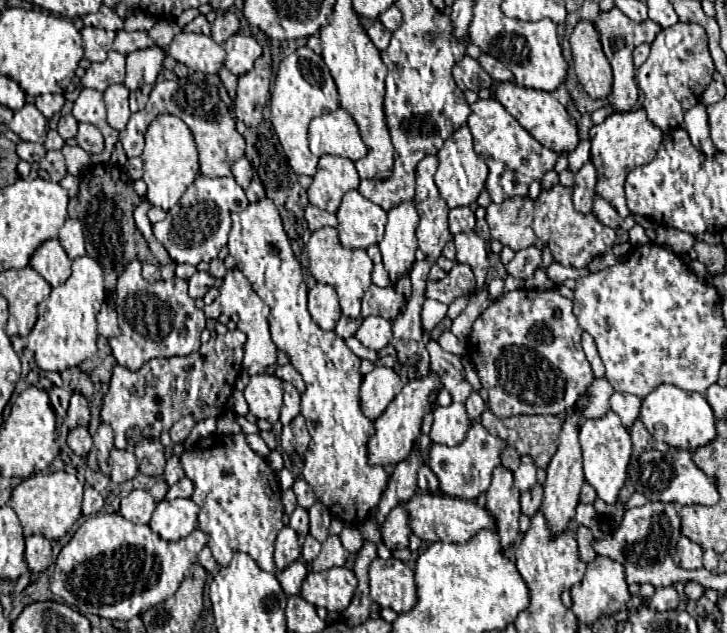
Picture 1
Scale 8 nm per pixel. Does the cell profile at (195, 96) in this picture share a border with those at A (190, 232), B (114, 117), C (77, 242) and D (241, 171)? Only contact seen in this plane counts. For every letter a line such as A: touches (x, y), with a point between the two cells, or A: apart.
A: touches (214, 176)
B: touches (126, 123)
C: apart
D: touches (233, 162)

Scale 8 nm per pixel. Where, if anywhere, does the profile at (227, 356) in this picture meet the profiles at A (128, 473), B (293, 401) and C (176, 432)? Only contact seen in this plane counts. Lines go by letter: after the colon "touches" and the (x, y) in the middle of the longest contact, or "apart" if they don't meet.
A: touches (132, 452)
B: apart
C: touches (180, 418)

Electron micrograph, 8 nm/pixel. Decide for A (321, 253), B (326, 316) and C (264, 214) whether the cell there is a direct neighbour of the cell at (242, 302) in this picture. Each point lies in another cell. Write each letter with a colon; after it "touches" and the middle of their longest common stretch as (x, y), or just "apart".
A: apart
B: apart
C: touches (264, 302)

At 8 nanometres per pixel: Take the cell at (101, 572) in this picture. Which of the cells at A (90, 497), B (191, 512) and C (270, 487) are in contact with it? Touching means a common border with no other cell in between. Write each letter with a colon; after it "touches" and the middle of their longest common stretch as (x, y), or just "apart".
A: touches (93, 514)
B: touches (167, 540)
C: touches (204, 534)

